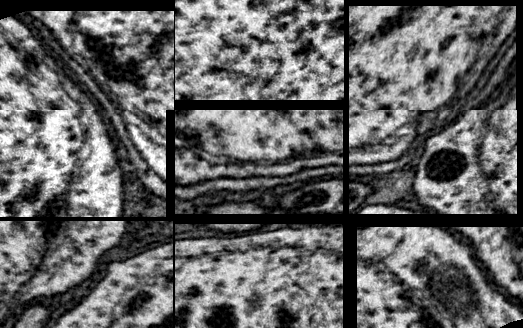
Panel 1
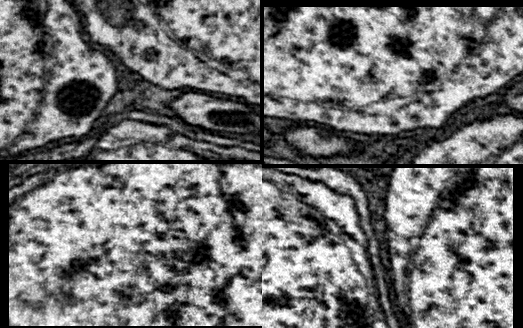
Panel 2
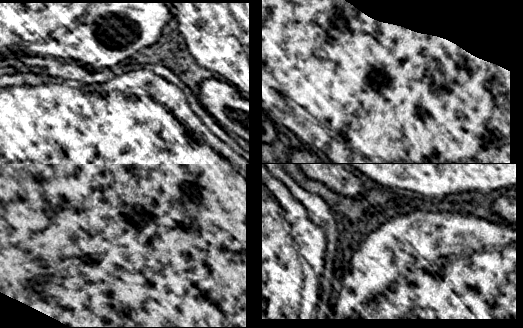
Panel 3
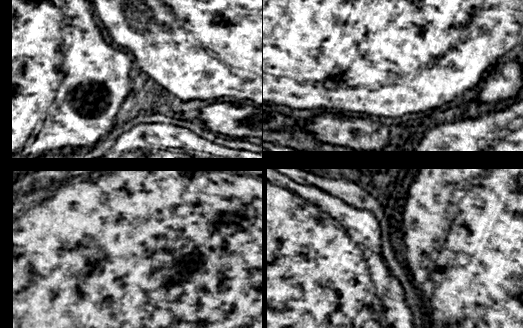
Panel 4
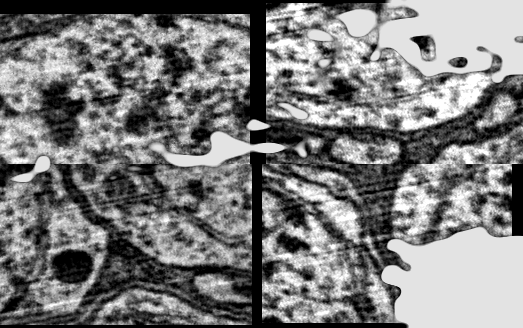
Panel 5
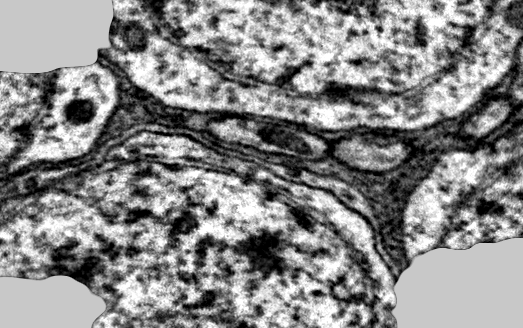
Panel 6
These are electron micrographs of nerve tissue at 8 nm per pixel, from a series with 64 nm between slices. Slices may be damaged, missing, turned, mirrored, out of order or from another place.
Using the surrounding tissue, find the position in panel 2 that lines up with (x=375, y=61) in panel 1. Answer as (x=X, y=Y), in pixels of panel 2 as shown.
(x=125, y=227)

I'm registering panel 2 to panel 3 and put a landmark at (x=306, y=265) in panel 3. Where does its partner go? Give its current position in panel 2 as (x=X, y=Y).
(x=348, y=242)

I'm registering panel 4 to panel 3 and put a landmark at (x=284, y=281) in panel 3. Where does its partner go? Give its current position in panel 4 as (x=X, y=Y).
(x=351, y=268)

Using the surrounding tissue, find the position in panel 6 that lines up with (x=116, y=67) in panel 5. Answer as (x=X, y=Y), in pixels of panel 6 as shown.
(x=130, y=217)

